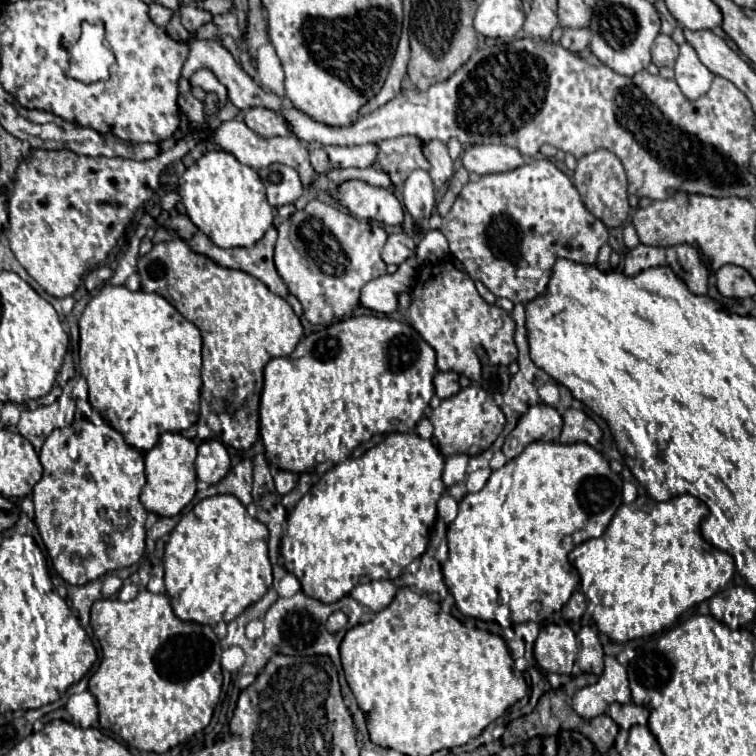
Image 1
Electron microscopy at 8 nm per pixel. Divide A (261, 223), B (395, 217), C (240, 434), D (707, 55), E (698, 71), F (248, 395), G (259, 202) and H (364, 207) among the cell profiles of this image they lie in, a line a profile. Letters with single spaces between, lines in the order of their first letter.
A G
B H
C F
D
E

